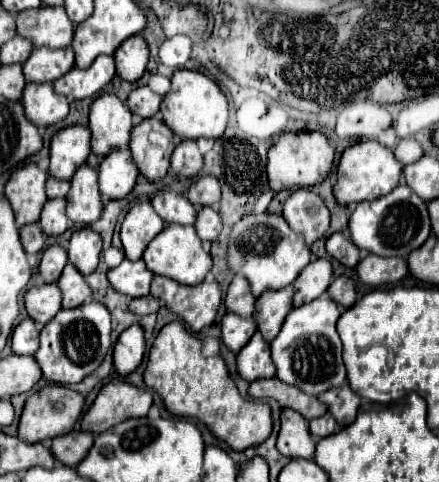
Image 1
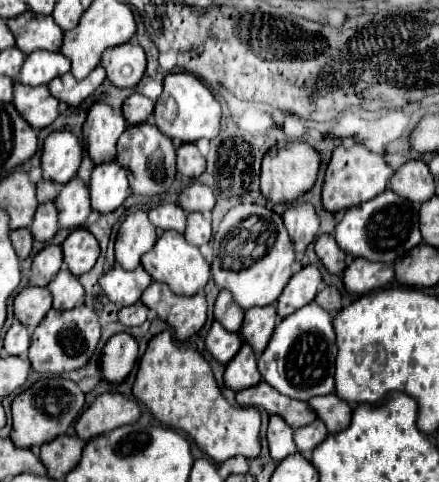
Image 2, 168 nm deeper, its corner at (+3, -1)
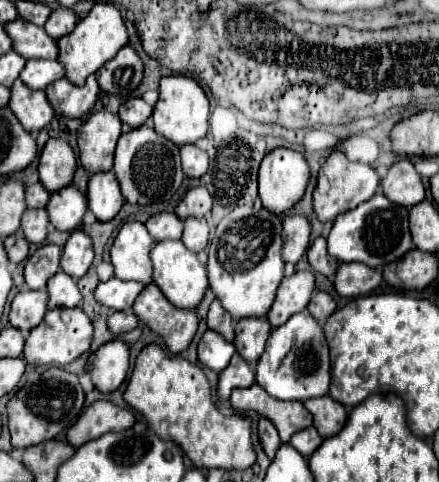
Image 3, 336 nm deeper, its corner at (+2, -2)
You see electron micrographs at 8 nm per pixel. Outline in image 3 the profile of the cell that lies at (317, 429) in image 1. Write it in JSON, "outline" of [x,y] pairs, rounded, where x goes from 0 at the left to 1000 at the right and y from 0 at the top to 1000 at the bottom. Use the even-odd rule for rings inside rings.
{"outline":[[[706,884],[706,888],[670,900],[670,905],[661,909],[661,921],[665,921],[692,950],[702,950],[702,946],[715,942],[715,934],[733,921],[733,905],[724,900],[724,892],[720,892],[715,884]]]}

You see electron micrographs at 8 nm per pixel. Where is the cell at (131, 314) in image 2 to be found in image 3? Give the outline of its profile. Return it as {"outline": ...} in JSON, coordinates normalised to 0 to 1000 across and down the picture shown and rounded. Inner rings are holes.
{"outline":[[[278,643],[278,647],[255,647],[246,656],[246,685],[255,693],[278,693],[278,689],[296,689],[314,676],[314,660],[305,656],[301,643]]]}

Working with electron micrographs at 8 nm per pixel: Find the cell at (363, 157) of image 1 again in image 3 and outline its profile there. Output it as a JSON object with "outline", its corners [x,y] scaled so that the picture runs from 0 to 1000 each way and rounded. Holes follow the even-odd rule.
{"outline":[[[761,311],[743,336],[733,340],[729,357],[724,357],[724,382],[715,390],[715,440],[724,448],[729,461],[756,461],[770,444],[811,432],[815,423],[843,415],[843,407],[852,407],[852,398],[861,394],[866,382],[866,365],[856,361],[856,353],[838,340],[825,336],[797,336],[779,311]]]}

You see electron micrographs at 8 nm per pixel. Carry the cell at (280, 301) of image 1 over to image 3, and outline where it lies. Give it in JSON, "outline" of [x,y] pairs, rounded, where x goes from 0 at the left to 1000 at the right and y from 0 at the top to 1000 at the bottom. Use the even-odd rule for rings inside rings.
{"outline":[[[551,660],[533,672],[533,722],[579,763],[601,730],[615,697],[615,672],[606,660]]]}

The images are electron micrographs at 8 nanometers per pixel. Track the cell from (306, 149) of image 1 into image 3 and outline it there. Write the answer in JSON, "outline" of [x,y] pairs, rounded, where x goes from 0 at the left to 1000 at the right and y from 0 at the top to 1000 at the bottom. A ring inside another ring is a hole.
{"outline":[[[629,307],[629,311],[610,315],[606,328],[597,332],[592,357],[588,357],[588,407],[597,415],[597,427],[610,440],[647,444],[688,411],[702,369],[706,369],[706,349],[702,349],[702,336],[688,324],[688,315],[674,315],[661,307]]]}

